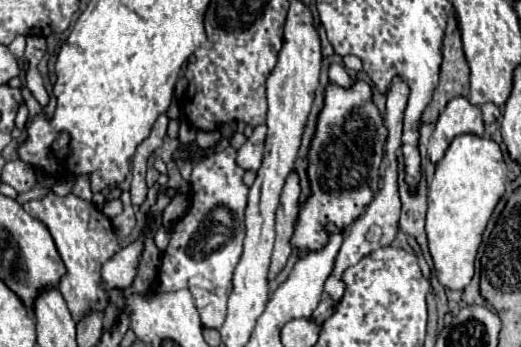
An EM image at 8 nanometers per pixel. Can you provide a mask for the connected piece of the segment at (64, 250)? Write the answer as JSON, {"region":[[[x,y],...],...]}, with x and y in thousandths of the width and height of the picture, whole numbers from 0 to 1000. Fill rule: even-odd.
{"region":[[[98,548],[79,576],[48,582],[44,599],[63,628],[79,634],[106,692],[106,709],[129,772],[129,790],[113,807],[113,836],[129,870],[136,911],[152,922],[175,888],[202,893],[205,847],[194,830],[190,778],[194,761],[205,755],[228,720],[228,692],[221,680],[213,634],[190,599],[182,599],[179,582],[155,576],[144,559],[106,565]]]}

